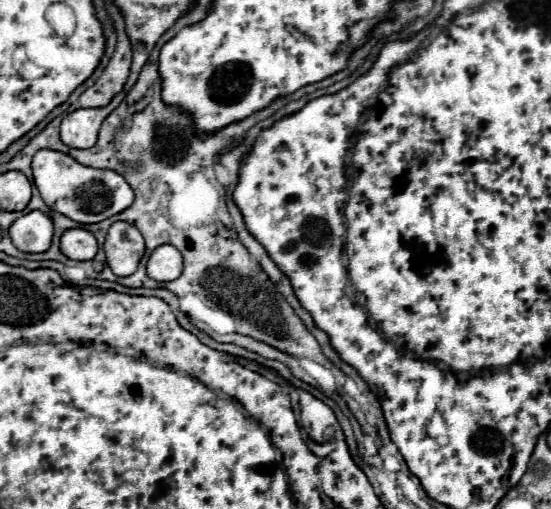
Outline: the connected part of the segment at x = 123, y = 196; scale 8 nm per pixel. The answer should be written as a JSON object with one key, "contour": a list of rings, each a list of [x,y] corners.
{"contour":[[[50,149],[38,151],[32,159],[32,171],[34,171],[34,183],[46,205],[52,211],[58,211],[82,225],[100,223],[112,215],[122,213],[134,203],[132,187],[116,171],[92,169],[80,165],[70,155],[60,151],[50,151]]]}

